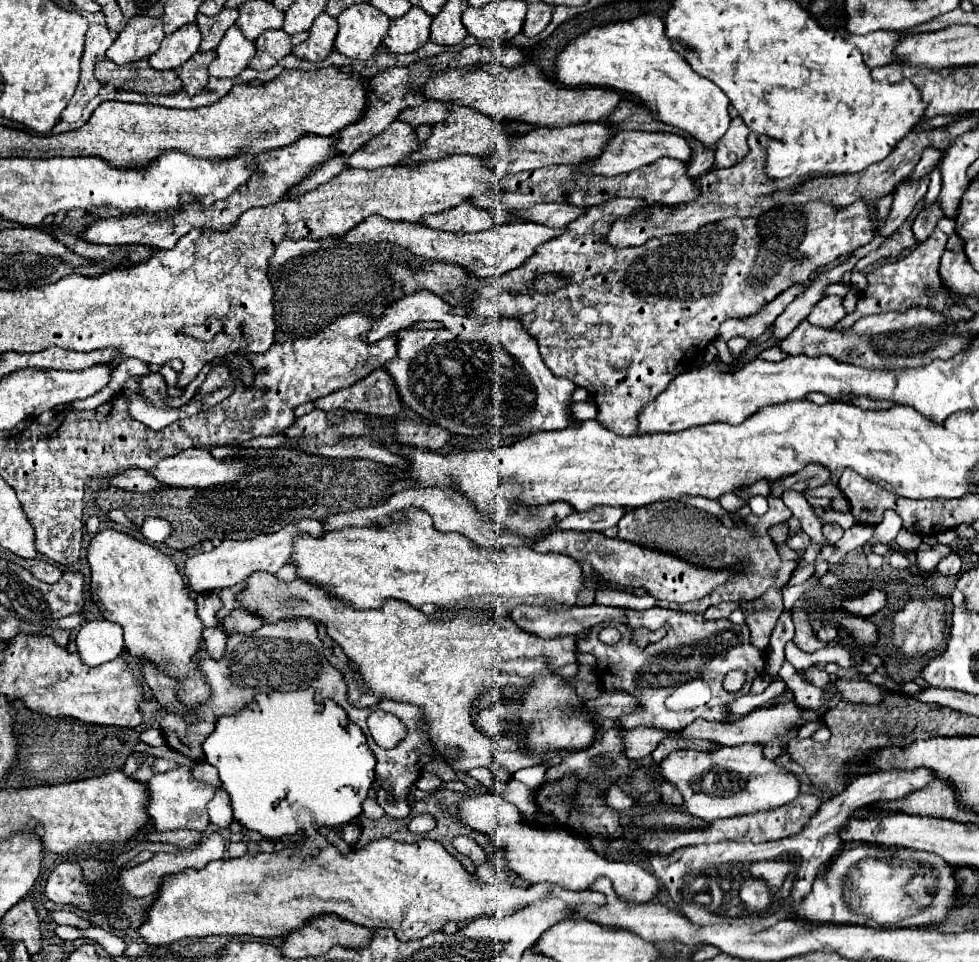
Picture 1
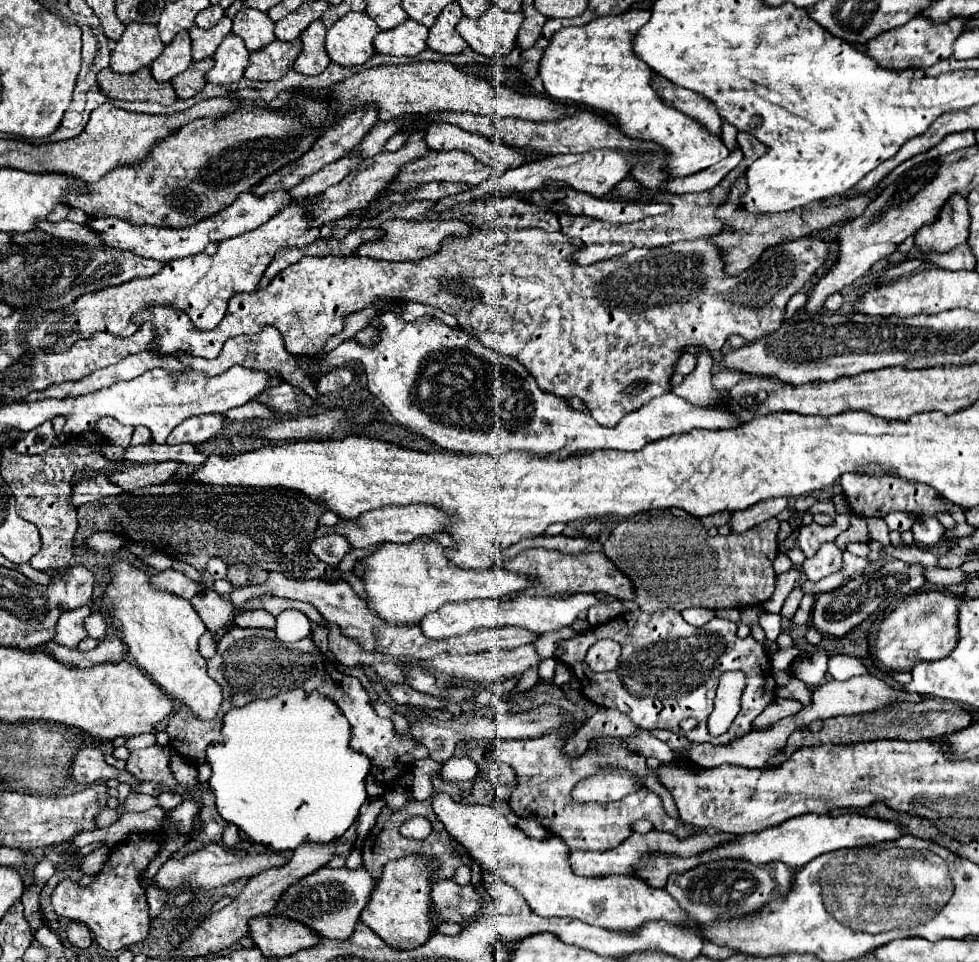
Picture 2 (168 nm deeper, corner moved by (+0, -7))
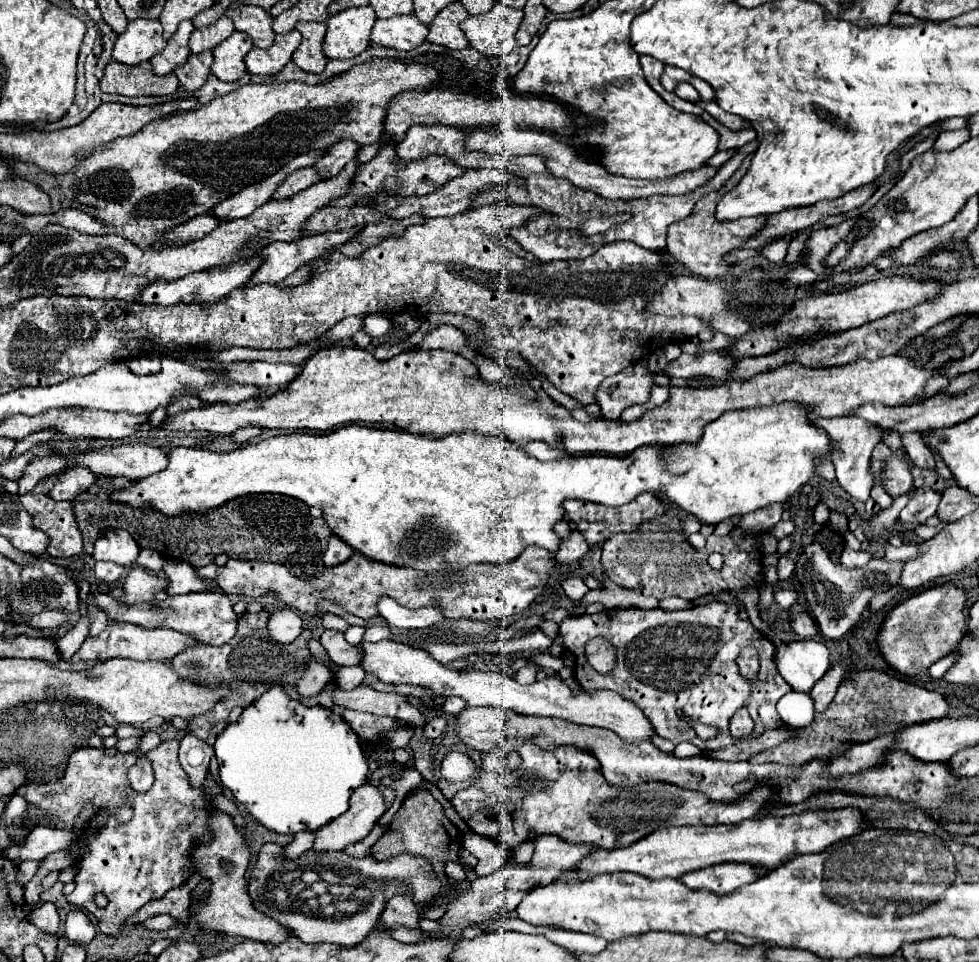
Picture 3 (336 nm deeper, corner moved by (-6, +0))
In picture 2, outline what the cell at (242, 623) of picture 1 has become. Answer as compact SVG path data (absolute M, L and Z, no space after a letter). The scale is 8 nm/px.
M254 609L254 611L242 611L236 615L234 625L238 627L266 627L272 629L276 625L276 619L272 613L264 609Z

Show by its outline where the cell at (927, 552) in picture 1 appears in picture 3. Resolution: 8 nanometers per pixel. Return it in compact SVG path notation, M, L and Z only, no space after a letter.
M810 544L800 554L794 572L802 584L802 594L806 596L808 610L814 616L820 632L828 640L840 640L852 628L856 628L862 614L868 610L872 596L888 592L888 588L896 588L902 570L902 562L890 562L886 558L872 558L870 564L850 570L838 562L832 562L828 550L824 550L820 544Z

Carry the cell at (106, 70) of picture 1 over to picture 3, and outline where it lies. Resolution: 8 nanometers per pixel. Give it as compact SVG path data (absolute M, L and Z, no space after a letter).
M110 62L104 68L100 88L102 92L122 96L168 96L178 90L178 78L174 72L156 76L150 62L142 62L138 66Z

